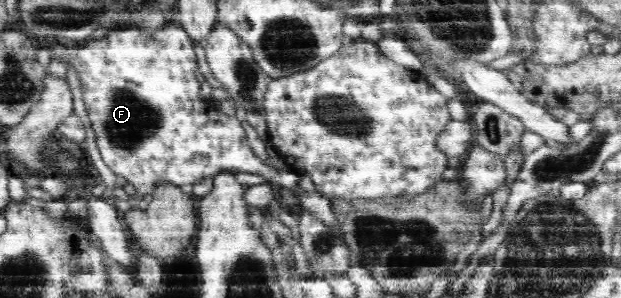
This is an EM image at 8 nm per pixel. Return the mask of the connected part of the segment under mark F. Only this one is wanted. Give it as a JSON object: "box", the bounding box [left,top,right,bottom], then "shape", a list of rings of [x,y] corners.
{"box":[52,24,341,233],"shape":[[[177,24],[150,30],[150,35],[138,33],[138,29],[120,29],[112,31],[100,41],[90,41],[82,47],[64,47],[54,45],[52,53],[66,63],[65,67],[74,67],[80,73],[80,81],[84,85],[84,101],[86,101],[87,115],[90,115],[92,127],[98,137],[98,149],[106,165],[117,176],[124,177],[126,183],[132,183],[141,200],[146,193],[153,195],[153,187],[158,183],[171,182],[172,185],[185,185],[200,183],[202,180],[214,178],[224,171],[257,173],[283,188],[292,189],[293,194],[299,195],[302,211],[320,219],[333,233],[341,233],[341,226],[334,214],[331,200],[318,192],[300,192],[297,188],[299,176],[282,169],[270,169],[262,165],[250,151],[246,132],[240,123],[225,113],[214,109],[210,101],[200,101],[198,91],[200,83],[196,79],[196,53],[192,47],[193,41],[189,35]]]}

